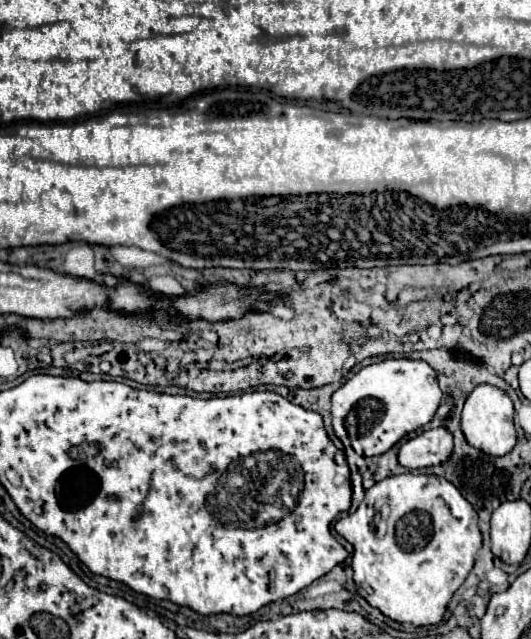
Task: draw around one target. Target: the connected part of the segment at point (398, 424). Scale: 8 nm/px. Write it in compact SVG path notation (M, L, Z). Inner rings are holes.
M388 358L388 360L382 360L382 362L376 362L376 364L370 364L370 366L364 366L358 374L354 374L342 388L338 388L334 394L332 394L332 426L334 426L334 430L336 430L336 434L338 434L338 420L340 420L340 424L344 426L344 428L348 428L348 435L351 441L351 446L354 451L360 455L365 457L378 456L378 454L384 454L386 450L390 450L404 434L410 434L410 432L414 432L416 428L420 428L420 426L424 426L424 424L428 424L432 418L434 418L434 414L436 414L436 410L438 410L438 404L440 404L440 398L442 398L442 392L440 392L440 388L438 388L438 380L436 380L436 372L430 368L430 364L428 362L424 362L424 360L408 360L408 358Z

